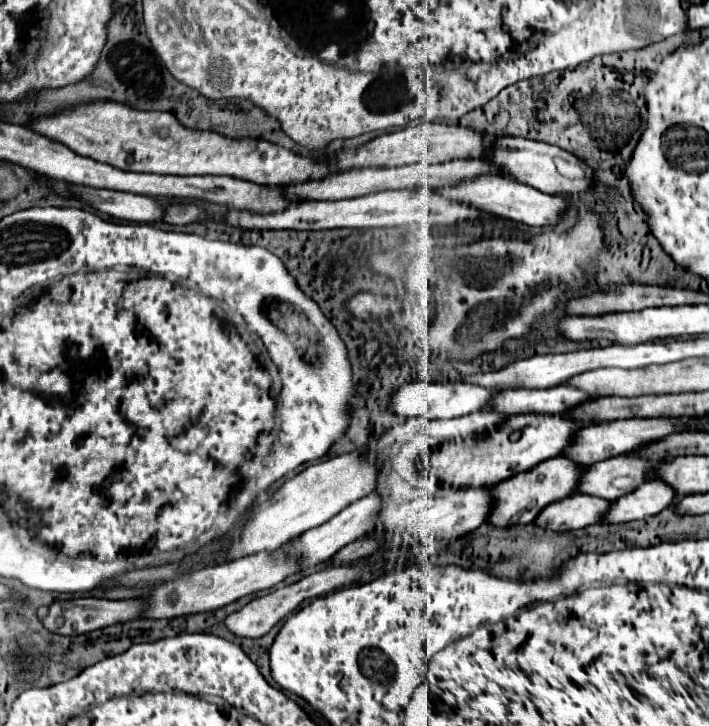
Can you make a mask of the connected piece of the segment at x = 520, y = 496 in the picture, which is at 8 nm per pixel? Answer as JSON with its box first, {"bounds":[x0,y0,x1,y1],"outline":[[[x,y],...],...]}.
{"bounds":[489,456,587,526],"outline":[[[559,456],[559,458],[551,458],[547,462],[541,462],[539,466],[535,466],[535,470],[515,474],[515,478],[509,478],[509,480],[503,480],[503,482],[495,484],[499,506],[495,508],[495,514],[491,514],[489,522],[493,526],[511,526],[511,524],[533,522],[545,506],[575,494],[585,470],[587,470],[585,466],[573,462],[571,458]]]}

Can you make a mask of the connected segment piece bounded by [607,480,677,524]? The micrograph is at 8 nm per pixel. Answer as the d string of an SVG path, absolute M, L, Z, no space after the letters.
M659 480L647 482L647 486L639 486L635 494L627 494L625 498L619 498L611 504L611 514L607 514L609 524L619 524L619 522L631 522L631 520L641 520L645 516L655 516L661 510L669 508L673 500L677 498L677 490Z

